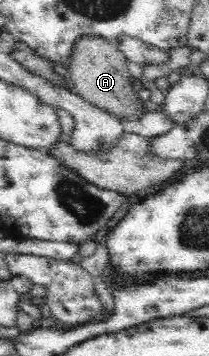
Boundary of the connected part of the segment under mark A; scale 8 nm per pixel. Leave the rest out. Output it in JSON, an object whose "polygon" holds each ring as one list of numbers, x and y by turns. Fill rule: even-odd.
{"polygon":[[83,35,73,43,67,68,68,79,73,82,83,100,114,117,138,115,143,111,143,105,138,93,131,90,126,61,115,42,97,35]]}

